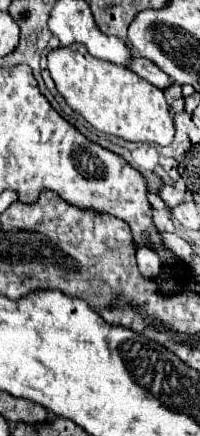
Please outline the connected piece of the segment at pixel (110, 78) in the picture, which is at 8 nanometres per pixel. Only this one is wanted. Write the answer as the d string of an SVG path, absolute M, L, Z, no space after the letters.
M80 44L56 48L48 54L48 70L56 90L66 104L84 116L96 130L124 138L128 142L144 142L168 146L174 138L174 122L162 90L156 90L148 80L124 66L100 62Z

